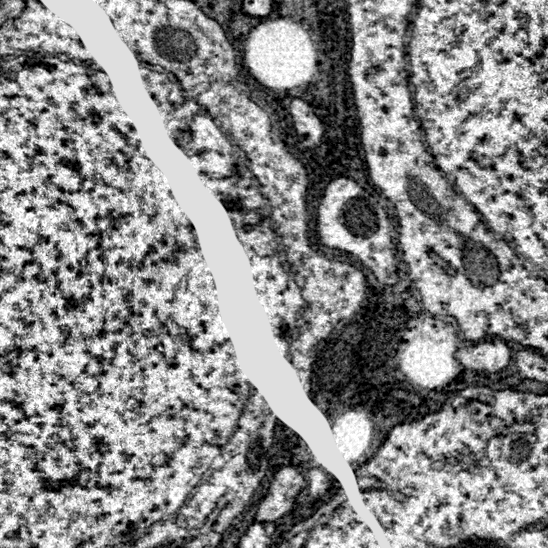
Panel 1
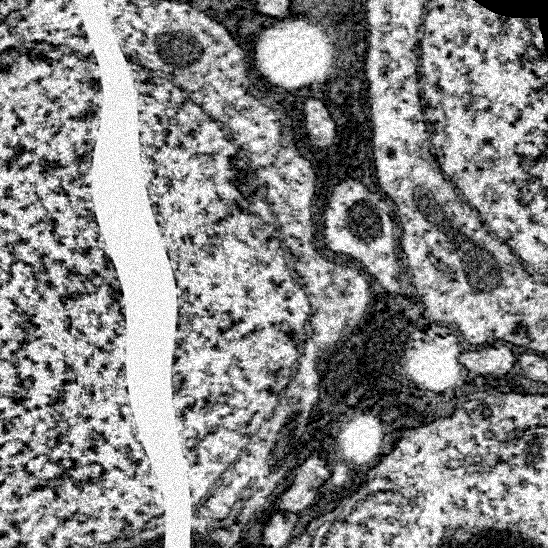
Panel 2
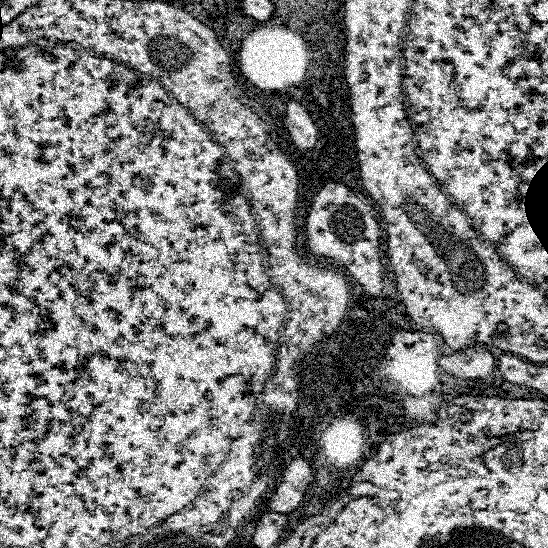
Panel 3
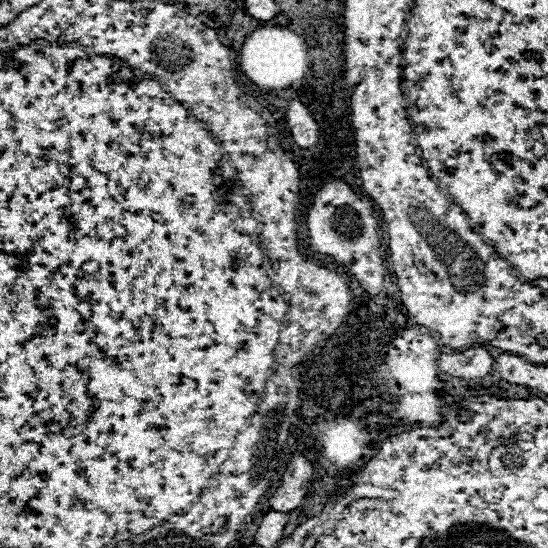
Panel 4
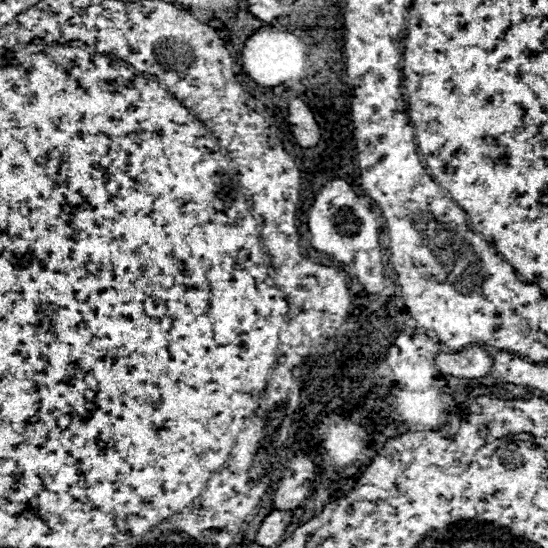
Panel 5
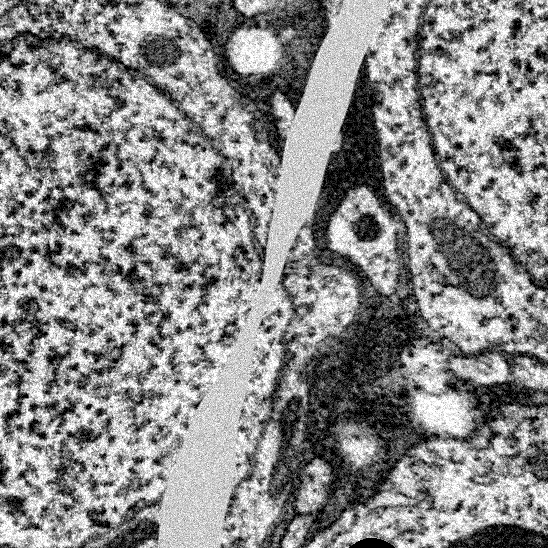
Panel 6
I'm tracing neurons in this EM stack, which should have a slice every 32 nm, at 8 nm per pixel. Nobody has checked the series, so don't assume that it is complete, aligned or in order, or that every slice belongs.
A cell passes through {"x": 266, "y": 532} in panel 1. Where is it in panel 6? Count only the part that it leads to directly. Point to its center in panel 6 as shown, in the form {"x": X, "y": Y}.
{"x": 292, "y": 543}

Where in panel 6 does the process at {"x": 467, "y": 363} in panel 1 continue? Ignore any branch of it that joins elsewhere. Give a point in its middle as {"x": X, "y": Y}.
{"x": 492, "y": 369}

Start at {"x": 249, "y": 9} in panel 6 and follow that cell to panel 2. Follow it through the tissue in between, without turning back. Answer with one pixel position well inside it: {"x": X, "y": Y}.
{"x": 273, "y": 1}

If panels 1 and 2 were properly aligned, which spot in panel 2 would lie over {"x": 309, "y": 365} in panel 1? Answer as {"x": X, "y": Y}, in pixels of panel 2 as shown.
{"x": 315, "y": 371}

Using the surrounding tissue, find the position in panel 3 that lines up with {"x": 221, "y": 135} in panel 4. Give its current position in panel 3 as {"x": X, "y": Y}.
{"x": 221, "y": 135}

